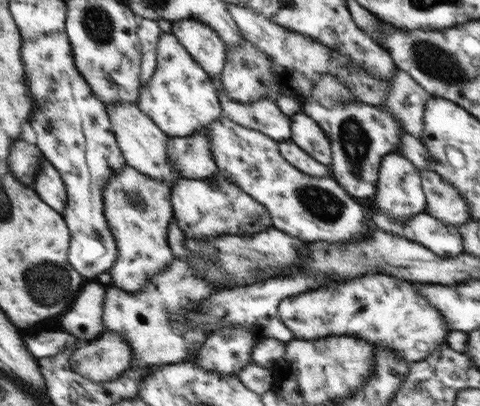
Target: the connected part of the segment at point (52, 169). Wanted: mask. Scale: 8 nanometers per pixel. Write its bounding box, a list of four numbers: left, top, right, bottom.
[34,158,70,213]

